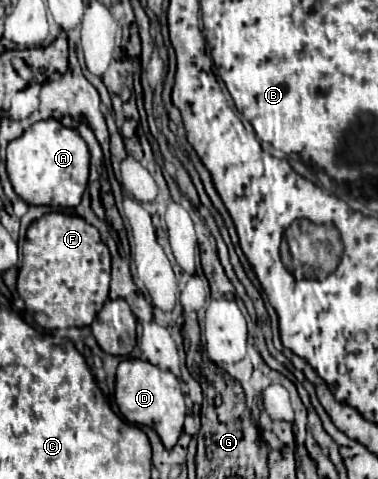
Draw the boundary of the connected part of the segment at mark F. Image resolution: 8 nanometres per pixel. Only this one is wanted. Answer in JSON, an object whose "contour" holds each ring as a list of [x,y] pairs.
{"contour":[[[48,212],[30,224],[26,232],[26,242],[22,246],[22,254],[24,260],[18,272],[17,292],[24,300],[26,310],[32,314],[34,322],[46,330],[90,326],[94,316],[102,310],[104,302],[108,300],[110,284],[110,252],[106,244],[100,240],[98,230],[80,216]]]}

